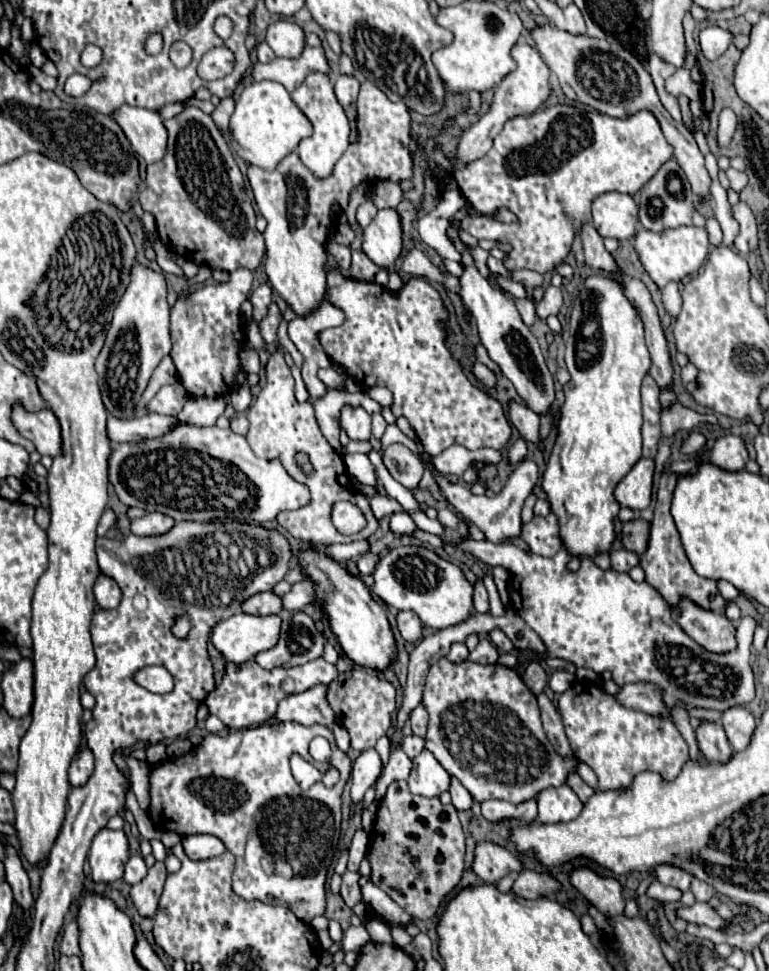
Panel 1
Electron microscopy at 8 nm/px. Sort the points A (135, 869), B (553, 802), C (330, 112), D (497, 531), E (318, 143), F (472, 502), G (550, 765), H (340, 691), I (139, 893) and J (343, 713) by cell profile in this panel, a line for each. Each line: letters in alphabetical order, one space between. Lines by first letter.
A
B
C E
D F
G
H J
I

